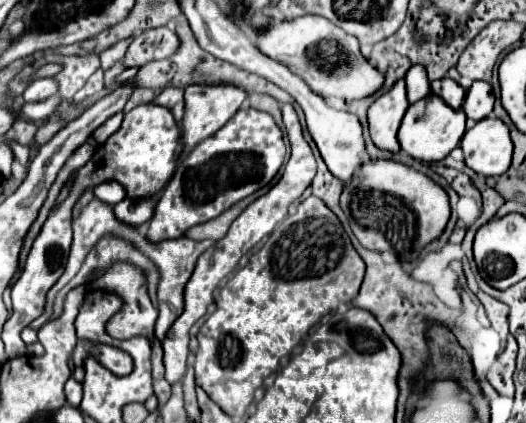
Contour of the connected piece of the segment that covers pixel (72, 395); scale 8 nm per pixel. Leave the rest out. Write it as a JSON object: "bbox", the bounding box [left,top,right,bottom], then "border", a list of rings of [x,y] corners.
{"bbox":[65,378,83,406],"border":[[[75,378],[67,380],[67,384],[65,384],[65,396],[67,404],[71,404],[71,406],[79,406],[81,404],[83,388],[81,388],[81,384]]]}

